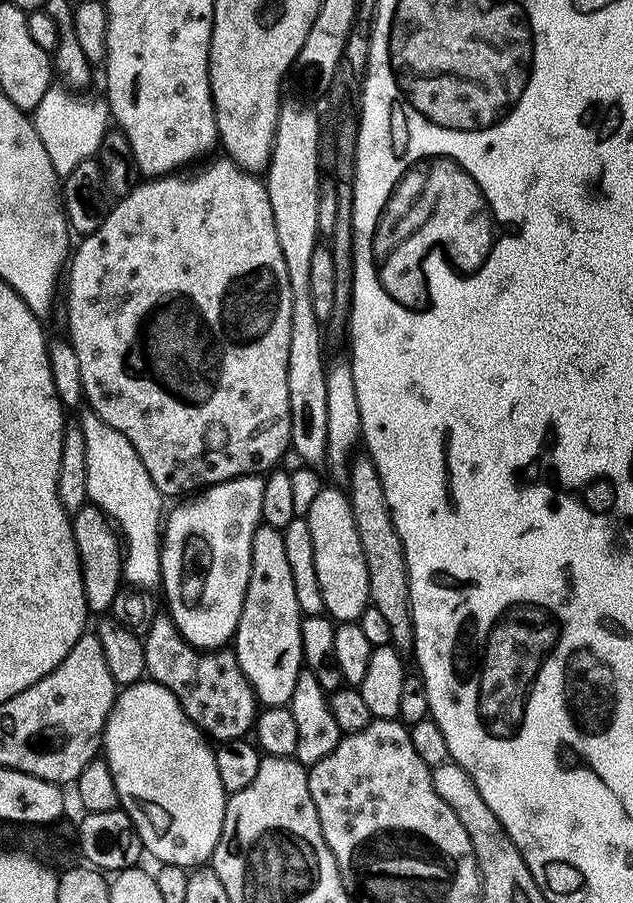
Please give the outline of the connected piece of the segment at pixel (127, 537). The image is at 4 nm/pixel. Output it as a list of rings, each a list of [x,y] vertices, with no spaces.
[[[85,407],[83,411],[78,423],[82,434],[86,434],[86,490],[89,501],[108,515],[122,537],[124,580],[134,588],[155,589],[160,584],[165,497],[158,486],[154,486],[146,466],[142,466],[142,458],[138,458],[130,438],[126,438],[126,434],[118,434],[114,426],[102,422],[93,408]]]

